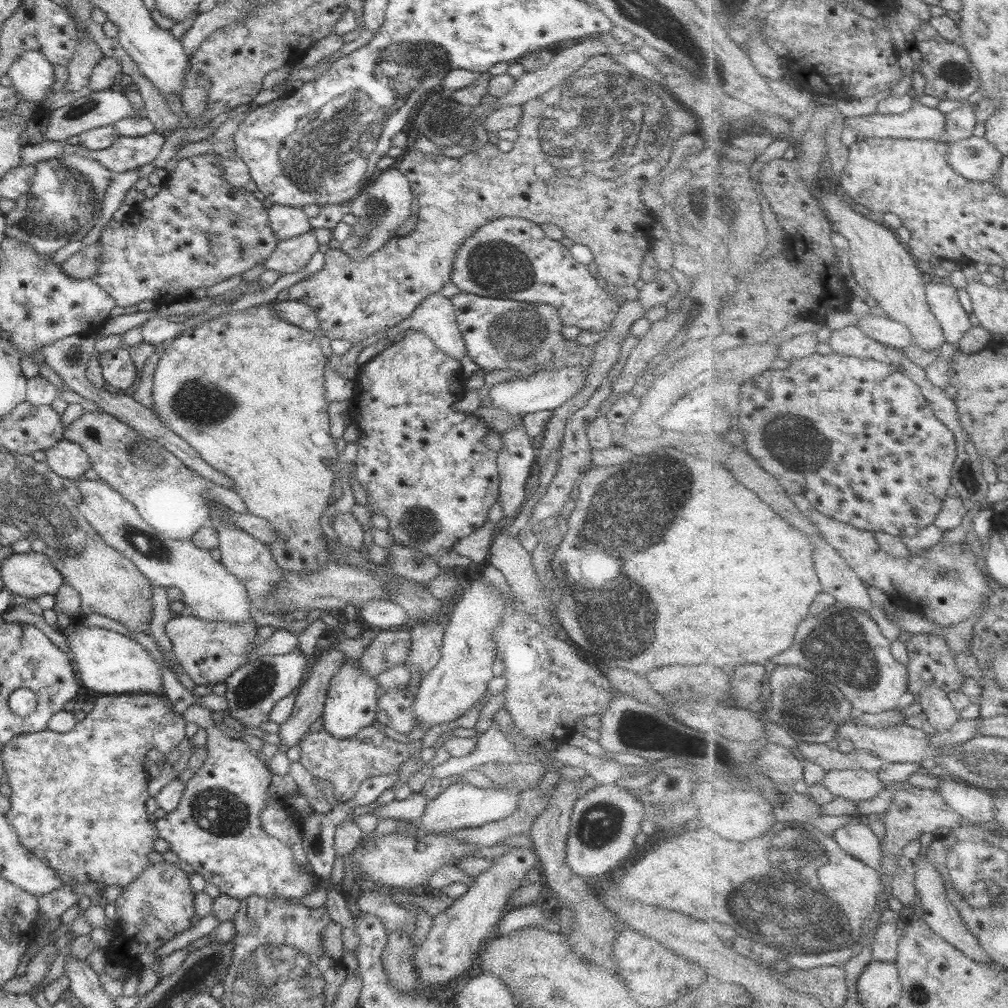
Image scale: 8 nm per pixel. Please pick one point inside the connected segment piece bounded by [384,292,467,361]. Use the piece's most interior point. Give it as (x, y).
(435, 316)

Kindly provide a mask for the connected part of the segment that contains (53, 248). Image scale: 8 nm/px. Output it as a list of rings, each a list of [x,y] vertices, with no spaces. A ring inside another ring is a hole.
[[[80,153],[50,158],[37,163],[34,168],[36,175],[31,180],[29,193],[17,201],[12,211],[5,214],[5,236],[18,239],[36,254],[50,258],[68,242],[95,235],[96,222],[99,220],[112,172],[102,167],[98,161]]]

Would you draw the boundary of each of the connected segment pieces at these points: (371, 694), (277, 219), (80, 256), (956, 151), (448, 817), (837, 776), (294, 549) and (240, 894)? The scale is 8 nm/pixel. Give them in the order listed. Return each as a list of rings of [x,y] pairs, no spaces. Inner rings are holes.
[[[345,660],[330,679],[325,705],[324,724],[332,736],[343,739],[354,736],[361,728],[372,725],[378,712],[378,697],[382,687],[372,675],[365,673],[358,660]]]
[[[272,205],[267,211],[272,232],[275,232],[278,242],[312,230],[308,215],[301,208]]]
[[[94,239],[94,243],[83,245],[61,265],[68,276],[75,279],[90,279],[97,274],[101,264],[103,246]]]
[[[973,136],[960,142],[947,143],[951,146],[949,157],[954,169],[970,180],[984,183],[995,180],[994,177],[1000,173],[1000,169],[1002,169],[1002,165],[1004,165],[1005,154],[1002,154],[1002,151],[998,150],[985,136]]]
[[[462,780],[456,783],[453,782],[435,799],[428,800],[424,814],[416,820],[409,821],[409,824],[415,826],[415,828],[419,828],[419,830],[427,830],[427,832],[434,832],[437,835],[440,835],[441,832],[481,827],[487,822],[497,821],[512,814],[517,807],[518,801],[519,793],[514,794],[510,791],[499,791],[496,788],[478,788]]]
[[[866,769],[828,770],[820,783],[824,784],[835,797],[862,801],[878,798],[885,789],[880,772]]]
[[[274,300],[246,310],[224,313],[215,319],[209,319],[185,329],[164,349],[158,364],[156,364],[152,388],[153,411],[166,428],[172,430],[187,444],[190,444],[190,447],[198,451],[198,454],[211,467],[223,472],[233,480],[235,484],[233,491],[246,504],[247,513],[268,520],[271,526],[275,528],[277,539],[272,540],[268,544],[268,548],[280,568],[283,568],[286,572],[308,571],[313,573],[330,561],[329,550],[327,544],[325,544],[326,536],[321,529],[319,520],[320,516],[327,510],[328,500],[334,491],[334,488],[332,488],[335,478],[333,465],[337,460],[340,460],[336,451],[335,440],[330,433],[329,406],[325,398],[324,370],[327,366],[327,356],[322,353],[320,339],[314,335],[314,332],[282,320],[273,309],[275,303]]]
[[[198,703],[189,706],[182,714],[192,729],[204,728],[208,733],[207,758],[201,770],[186,781],[183,797],[176,810],[169,812],[163,818],[157,819],[155,827],[159,838],[169,844],[170,851],[178,855],[180,860],[194,868],[195,874],[204,878],[206,883],[216,885],[220,893],[236,900],[248,896],[260,896],[266,900],[301,899],[311,894],[316,888],[316,877],[306,874],[298,863],[294,862],[292,850],[280,840],[269,836],[261,825],[261,814],[267,807],[269,788],[273,774],[262,763],[260,758],[252,755],[252,751],[243,740],[227,737],[212,719],[212,711],[201,707]]]

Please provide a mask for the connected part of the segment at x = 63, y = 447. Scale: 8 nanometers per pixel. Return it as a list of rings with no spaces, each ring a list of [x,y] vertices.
[[[62,439],[54,447],[43,451],[45,462],[62,478],[78,481],[91,468],[90,457],[73,441]]]

